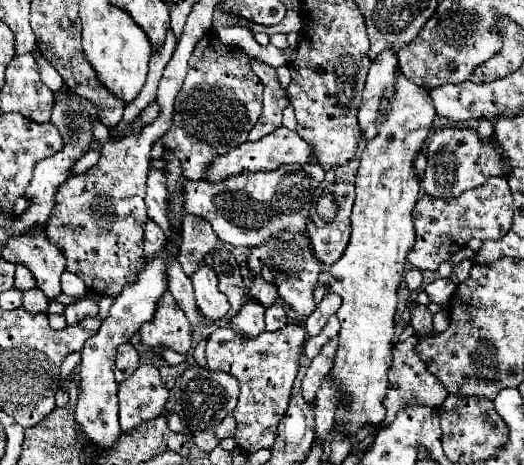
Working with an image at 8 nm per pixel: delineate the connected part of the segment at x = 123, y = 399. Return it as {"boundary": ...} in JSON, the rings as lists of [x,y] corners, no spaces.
{"boundary":[[[140,364],[130,378],[120,382],[118,400],[122,432],[132,432],[140,422],[162,416],[168,388],[156,366]]]}

